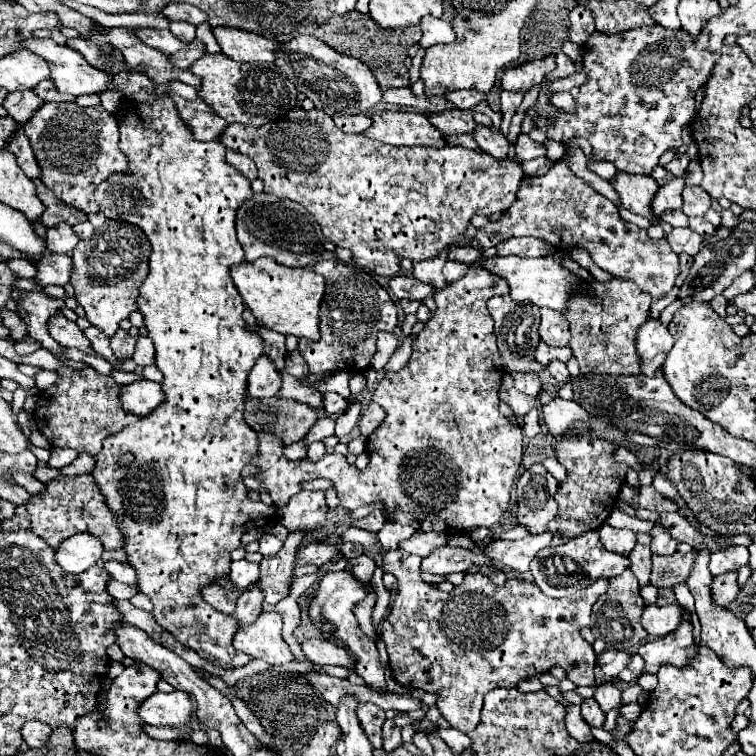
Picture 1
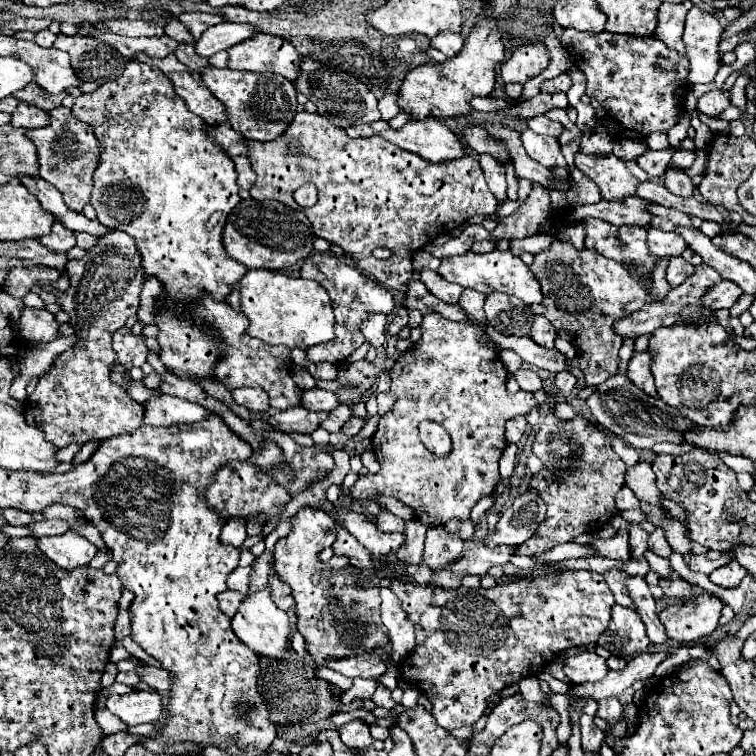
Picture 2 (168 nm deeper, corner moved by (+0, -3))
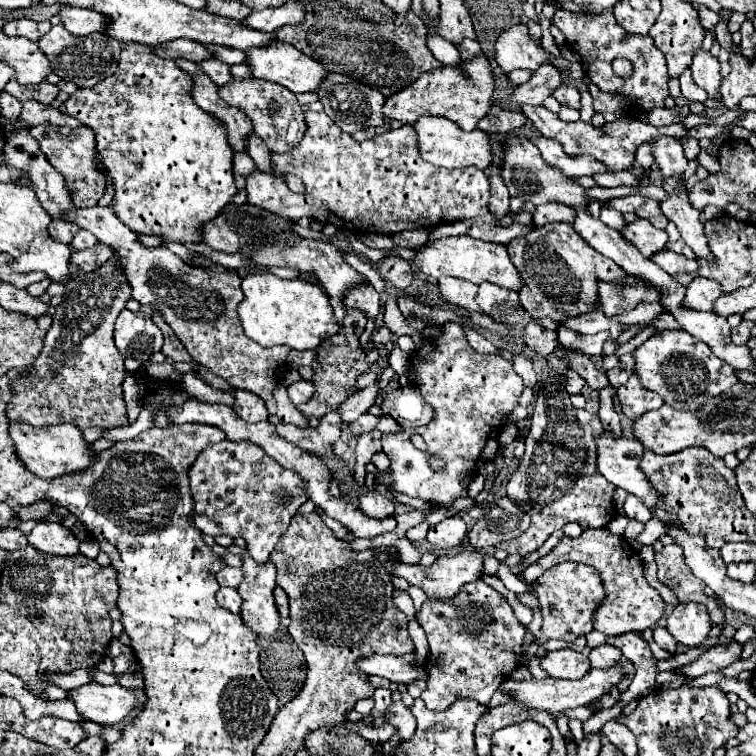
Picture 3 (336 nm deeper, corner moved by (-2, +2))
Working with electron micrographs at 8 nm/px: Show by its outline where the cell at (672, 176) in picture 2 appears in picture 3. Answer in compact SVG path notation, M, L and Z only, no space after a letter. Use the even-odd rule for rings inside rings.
M662 136L662 138L656 138L652 140L652 154L654 154L654 160L660 168L660 172L664 176L682 176L686 172L686 166L688 166L688 160L682 152L682 144L680 140L676 138L668 138L668 136Z

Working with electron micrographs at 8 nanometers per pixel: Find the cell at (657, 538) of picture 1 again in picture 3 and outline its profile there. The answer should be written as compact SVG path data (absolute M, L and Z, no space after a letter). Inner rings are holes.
M676 544L664 546L660 552L656 552L656 564L658 564L658 580L662 584L666 584L680 602L708 604L712 624L724 624L720 644L732 642L734 626L726 624L726 618L724 618L718 602L714 598L706 596L702 590L704 584L700 584L700 580L696 580L696 576L692 576L692 572L688 572L688 566L684 564L684 554L680 552L680 548L676 548Z

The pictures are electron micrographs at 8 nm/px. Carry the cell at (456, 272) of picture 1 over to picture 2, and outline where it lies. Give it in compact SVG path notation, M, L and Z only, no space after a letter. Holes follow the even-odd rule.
M494 249L490 253L466 251L464 255L444 257L444 259L440 259L440 267L436 269L436 273L440 277L444 277L446 281L458 283L462 287L476 289L476 291L486 293L486 295L492 293L492 291L500 291L500 293L514 295L514 297L522 299L526 305L542 301L540 285L538 285L534 273L528 269L528 265L524 265L524 261L520 257L512 255L510 251L500 251L500 249Z

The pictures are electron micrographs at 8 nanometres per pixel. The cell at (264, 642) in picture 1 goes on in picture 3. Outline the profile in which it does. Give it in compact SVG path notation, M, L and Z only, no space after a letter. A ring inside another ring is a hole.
M248 554L242 558L244 580L238 586L242 596L242 622L254 634L274 636L280 628L280 614L274 604L272 590L276 588L276 566L274 564L256 564Z

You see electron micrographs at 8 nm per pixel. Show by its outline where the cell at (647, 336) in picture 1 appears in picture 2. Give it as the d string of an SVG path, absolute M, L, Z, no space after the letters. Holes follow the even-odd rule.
M634 353L630 363L628 363L628 379L638 385L638 389L642 389L646 395L650 397L658 397L656 395L656 387L654 387L654 377L650 373L650 353Z

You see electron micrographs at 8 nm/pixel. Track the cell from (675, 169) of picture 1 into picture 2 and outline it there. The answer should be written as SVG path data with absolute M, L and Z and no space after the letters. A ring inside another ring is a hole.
M678 149L674 155L672 155L672 161L680 167L680 169L688 169L692 163L694 163L694 151L688 151L688 149Z

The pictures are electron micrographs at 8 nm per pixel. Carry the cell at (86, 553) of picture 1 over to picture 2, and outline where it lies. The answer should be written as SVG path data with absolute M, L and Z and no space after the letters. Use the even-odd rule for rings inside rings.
M68 531L58 537L38 537L38 547L58 567L70 571L80 565L88 565L96 555L96 547L82 535Z

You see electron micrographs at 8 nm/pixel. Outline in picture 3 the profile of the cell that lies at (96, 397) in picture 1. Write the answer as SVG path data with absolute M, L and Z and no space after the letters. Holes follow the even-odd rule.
M112 256L112 260L96 270L72 278L70 284L66 284L62 302L56 306L54 322L34 362L34 370L30 370L26 378L12 382L16 396L6 406L8 418L22 418L34 426L74 424L78 430L128 426L130 422L122 398L126 368L112 334L116 316L126 308L130 298L132 286L124 274L120 256Z

